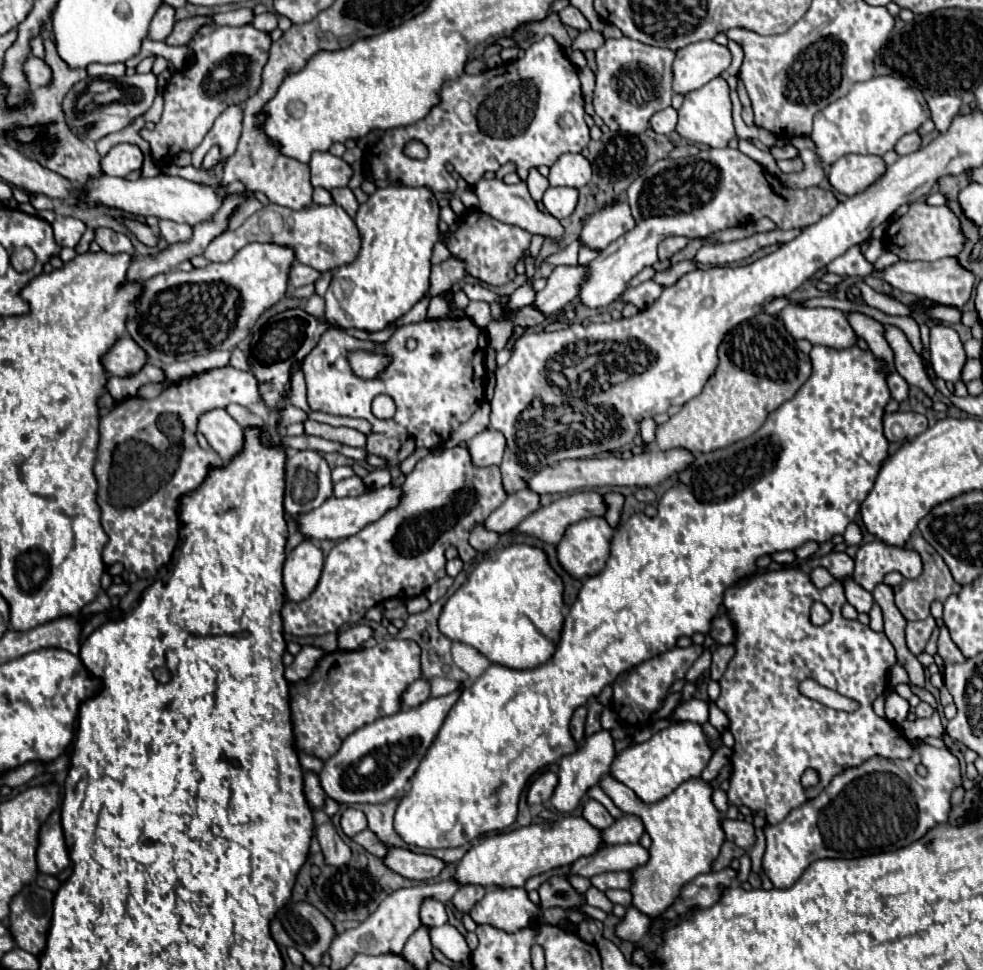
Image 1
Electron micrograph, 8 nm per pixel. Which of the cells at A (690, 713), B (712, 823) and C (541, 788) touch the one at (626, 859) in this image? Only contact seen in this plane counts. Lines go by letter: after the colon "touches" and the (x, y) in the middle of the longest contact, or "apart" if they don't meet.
A: apart
B: touches (642, 864)
C: apart

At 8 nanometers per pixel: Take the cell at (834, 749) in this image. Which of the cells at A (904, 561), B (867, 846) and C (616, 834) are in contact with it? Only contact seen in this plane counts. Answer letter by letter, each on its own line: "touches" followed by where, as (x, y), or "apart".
A: touches (854, 565)
B: touches (833, 778)
C: apart

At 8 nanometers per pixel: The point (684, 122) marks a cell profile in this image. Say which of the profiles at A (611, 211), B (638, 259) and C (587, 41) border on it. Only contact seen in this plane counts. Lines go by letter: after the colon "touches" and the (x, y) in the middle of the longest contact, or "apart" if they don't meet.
A: apart
B: touches (713, 147)
C: apart

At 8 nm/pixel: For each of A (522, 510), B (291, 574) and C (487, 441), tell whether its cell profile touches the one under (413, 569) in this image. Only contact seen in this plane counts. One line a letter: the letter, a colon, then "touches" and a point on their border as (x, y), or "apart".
A: touches (496, 508)
B: touches (312, 590)
C: touches (477, 465)

